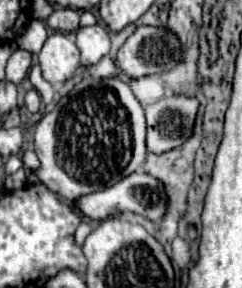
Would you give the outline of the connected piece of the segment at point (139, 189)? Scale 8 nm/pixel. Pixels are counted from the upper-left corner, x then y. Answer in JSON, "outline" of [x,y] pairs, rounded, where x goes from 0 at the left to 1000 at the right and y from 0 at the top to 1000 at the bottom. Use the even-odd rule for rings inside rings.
{"outline":[[[554,597],[529,618],[496,625],[488,639],[421,660],[421,667],[339,681],[331,694],[314,694],[314,715],[331,722],[331,736],[347,750],[380,757],[388,771],[438,764],[496,736],[554,736],[612,764],[661,764],[686,743],[686,701],[694,701],[694,688],[686,688],[686,660],[678,660],[669,632],[653,632],[636,611],[620,611],[603,597]]]}

